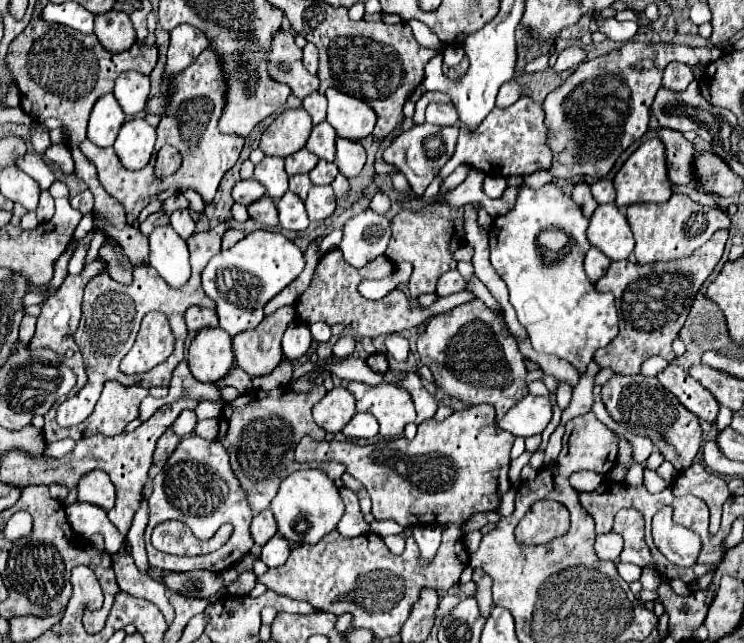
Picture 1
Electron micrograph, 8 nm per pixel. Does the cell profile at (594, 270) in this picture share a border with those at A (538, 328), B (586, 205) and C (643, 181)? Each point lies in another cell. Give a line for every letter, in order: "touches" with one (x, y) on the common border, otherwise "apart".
A: touches (584, 267)
B: apart
C: apart

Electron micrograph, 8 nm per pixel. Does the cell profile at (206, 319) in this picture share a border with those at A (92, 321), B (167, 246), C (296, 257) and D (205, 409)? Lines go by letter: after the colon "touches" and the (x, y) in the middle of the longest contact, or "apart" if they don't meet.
A: touches (191, 306)
B: apart
C: touches (217, 317)
D: apart

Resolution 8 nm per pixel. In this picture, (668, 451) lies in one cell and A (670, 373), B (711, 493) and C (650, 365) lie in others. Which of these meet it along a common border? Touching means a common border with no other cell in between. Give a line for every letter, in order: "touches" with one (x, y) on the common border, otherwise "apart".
A: touches (677, 398)
B: touches (687, 468)
C: touches (646, 375)

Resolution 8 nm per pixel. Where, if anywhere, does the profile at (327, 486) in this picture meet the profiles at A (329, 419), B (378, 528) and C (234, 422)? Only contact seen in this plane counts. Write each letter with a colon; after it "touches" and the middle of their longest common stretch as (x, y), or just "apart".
A: apart
B: apart
C: touches (279, 486)

